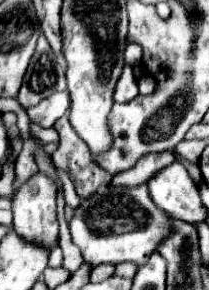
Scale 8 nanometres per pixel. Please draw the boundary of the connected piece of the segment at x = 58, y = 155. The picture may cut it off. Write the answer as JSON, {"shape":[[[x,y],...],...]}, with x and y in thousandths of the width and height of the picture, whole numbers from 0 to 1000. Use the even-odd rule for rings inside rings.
{"shape":[[[325,400],[278,410],[258,438],[278,452],[311,452],[311,466],[287,469],[282,503],[244,531],[244,548],[263,576],[330,597],[340,624],[368,638],[368,672],[407,686],[483,638],[522,638],[541,603],[445,562],[416,500],[378,479],[378,466],[359,466],[349,438],[330,431]]]}

